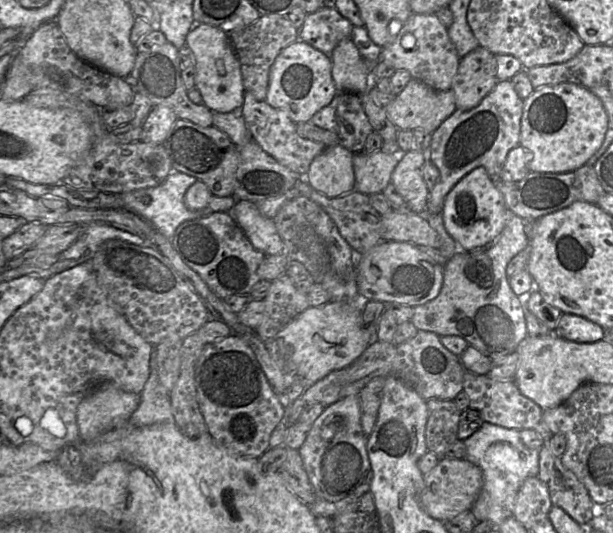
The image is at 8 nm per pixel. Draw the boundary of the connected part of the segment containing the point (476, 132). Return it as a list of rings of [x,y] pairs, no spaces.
[[[510,80],[498,81],[477,106],[466,111],[456,109],[431,133],[427,157],[437,167],[439,176],[429,191],[428,211],[441,213],[447,193],[462,177],[477,167],[484,167],[493,181],[500,180],[508,152],[520,145],[523,102]]]

